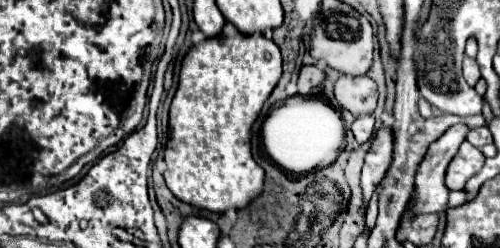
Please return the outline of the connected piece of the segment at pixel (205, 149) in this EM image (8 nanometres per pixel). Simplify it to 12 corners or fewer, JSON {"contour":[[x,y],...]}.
{"contour":[[234,25],[188,51],[168,189],[224,213],[264,189],[252,125],[280,49]]}

